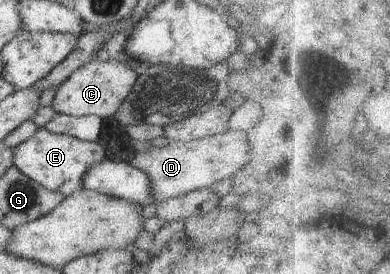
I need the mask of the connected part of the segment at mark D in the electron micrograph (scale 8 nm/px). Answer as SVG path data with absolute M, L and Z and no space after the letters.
M229 128L225 132L186 143L183 141L170 141L167 146L161 148L151 146L150 149L143 152L136 151L135 156L129 160L129 163L150 177L152 182L152 200L157 203L160 200L175 198L204 186L211 187L215 182L219 182L219 180L231 179L244 164L247 164L250 154L251 148L247 132L234 131Z

